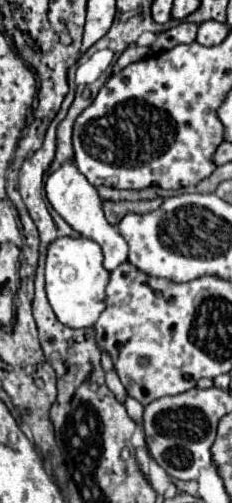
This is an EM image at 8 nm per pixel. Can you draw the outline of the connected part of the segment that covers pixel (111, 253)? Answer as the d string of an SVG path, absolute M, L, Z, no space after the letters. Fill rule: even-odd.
M70 160L66 164L62 164L60 170L52 172L48 176L48 182L46 182L46 196L52 204L52 208L84 238L88 240L94 240L96 244L100 244L102 248L102 256L104 256L104 262L102 266L112 272L114 268L118 268L120 264L126 262L126 256L128 256L128 244L126 240L120 236L118 228L110 226L104 218L104 210L102 210L102 200L98 198L98 192L96 188L86 180L84 174L80 174L80 170L76 168L76 164Z

